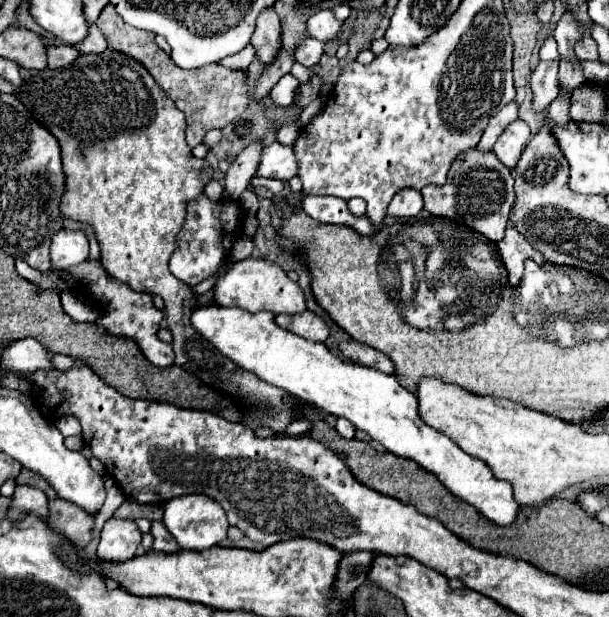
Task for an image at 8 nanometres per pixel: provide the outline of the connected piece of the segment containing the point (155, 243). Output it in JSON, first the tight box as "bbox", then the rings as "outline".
{"bbox":[20,49,298,433],"outline":[[[106,49],[102,55],[82,55],[66,69],[42,69],[36,77],[30,77],[28,83],[24,81],[20,99],[30,109],[34,119],[60,143],[66,173],[66,191],[60,203],[62,215],[94,229],[102,251],[102,267],[114,281],[120,281],[134,291],[146,291],[164,299],[168,327],[174,337],[172,345],[176,365],[192,371],[204,383],[220,387],[220,391],[238,397],[244,405],[254,407],[252,415],[246,419],[248,427],[268,425],[278,433],[284,431],[284,427],[294,421],[292,417],[296,417],[294,407],[298,399],[284,393],[284,389],[276,389],[274,385],[268,385],[256,375],[240,369],[222,353],[216,353],[216,349],[212,349],[212,345],[208,345],[208,341],[204,341],[204,337],[192,329],[190,315],[192,309],[198,307],[196,295],[192,293],[190,285],[178,281],[168,269],[168,261],[176,251],[176,237],[186,221],[188,203],[204,193],[206,183],[214,175],[214,169],[206,163],[206,159],[196,159],[184,141],[184,113],[136,59],[112,49]]]}

